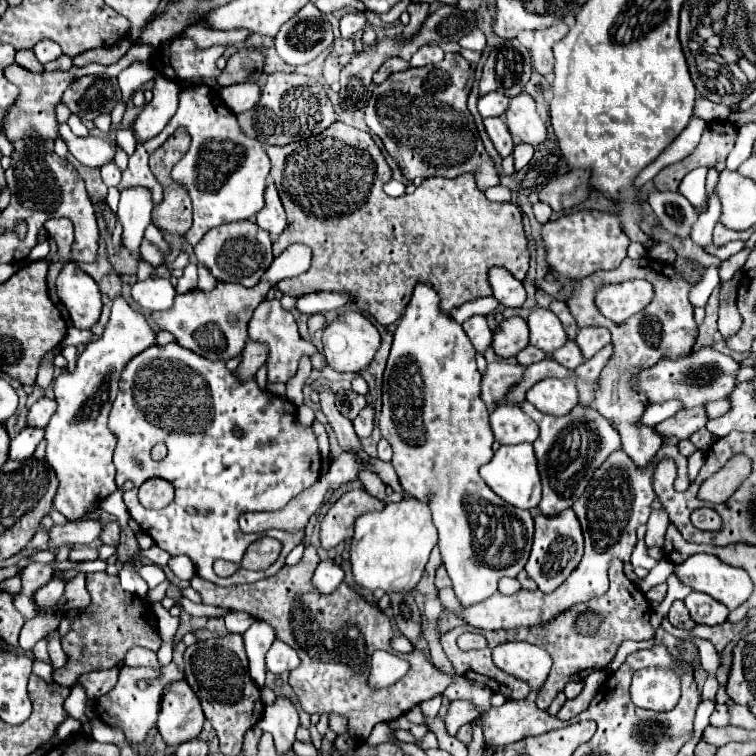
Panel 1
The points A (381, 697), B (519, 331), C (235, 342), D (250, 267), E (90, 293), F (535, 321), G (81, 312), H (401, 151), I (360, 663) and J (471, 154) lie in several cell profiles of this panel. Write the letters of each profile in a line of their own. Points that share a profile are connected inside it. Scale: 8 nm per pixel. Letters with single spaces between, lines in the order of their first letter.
A I
B
C
D
E G
F
H J

